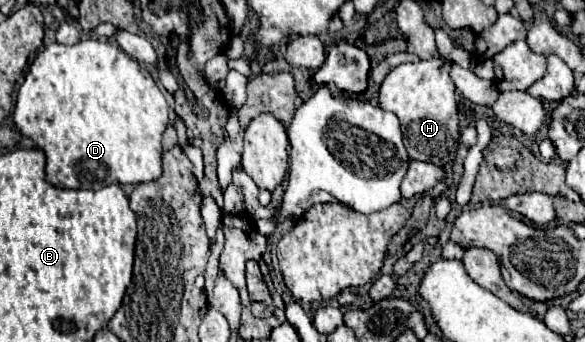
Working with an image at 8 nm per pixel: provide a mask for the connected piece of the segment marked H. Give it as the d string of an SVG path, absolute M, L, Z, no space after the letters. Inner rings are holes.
M443 56L401 64L393 68L379 86L379 106L393 112L403 130L409 158L447 166L455 160L459 148L459 106L455 84L449 78L451 62Z

